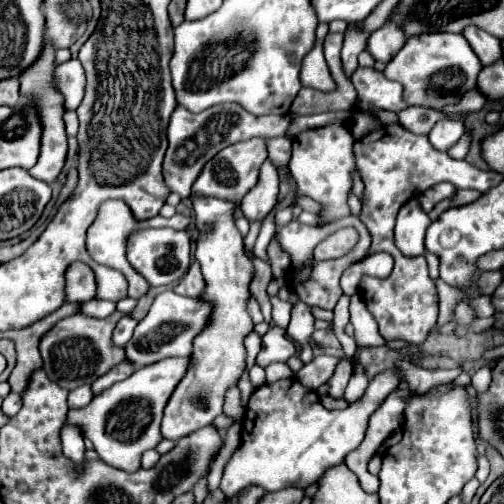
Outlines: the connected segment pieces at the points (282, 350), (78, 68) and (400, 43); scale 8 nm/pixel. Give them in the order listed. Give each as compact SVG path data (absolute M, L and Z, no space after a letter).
M271 326L269 332L263 336L263 346L255 358L255 364L265 368L273 362L287 362L291 356L295 356L295 346L287 340L285 328Z
M77 58L57 68L57 86L65 94L65 110L75 110L85 94L85 70Z
M389 22L371 34L367 52L371 52L375 60L389 62L405 46L405 42L407 42L407 36L403 32L403 26Z

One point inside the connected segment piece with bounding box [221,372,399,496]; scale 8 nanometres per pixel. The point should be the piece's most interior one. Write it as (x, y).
(288, 439)

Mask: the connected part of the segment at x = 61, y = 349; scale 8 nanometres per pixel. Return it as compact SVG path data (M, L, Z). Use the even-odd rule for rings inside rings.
M113 312L105 320L97 320L97 318L75 314L75 316L59 320L41 340L43 342L43 348L41 348L43 350L43 368L45 368L47 376L53 382L57 382L59 386L63 386L65 390L73 390L83 384L93 384L99 376L103 376L113 366L117 366L123 360L125 350L113 344L111 334L121 316L125 316L125 314Z

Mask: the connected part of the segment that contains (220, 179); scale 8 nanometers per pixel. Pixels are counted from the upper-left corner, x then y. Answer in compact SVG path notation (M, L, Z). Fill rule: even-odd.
M255 138L249 142L237 142L231 148L223 148L223 152L219 152L219 156L215 156L213 160L209 160L205 164L203 172L199 174L197 182L193 184L193 194L203 194L203 196L207 194L207 196L223 198L223 200L229 200L239 206L243 196L257 184L259 168L265 160L267 160L267 142L263 138Z

